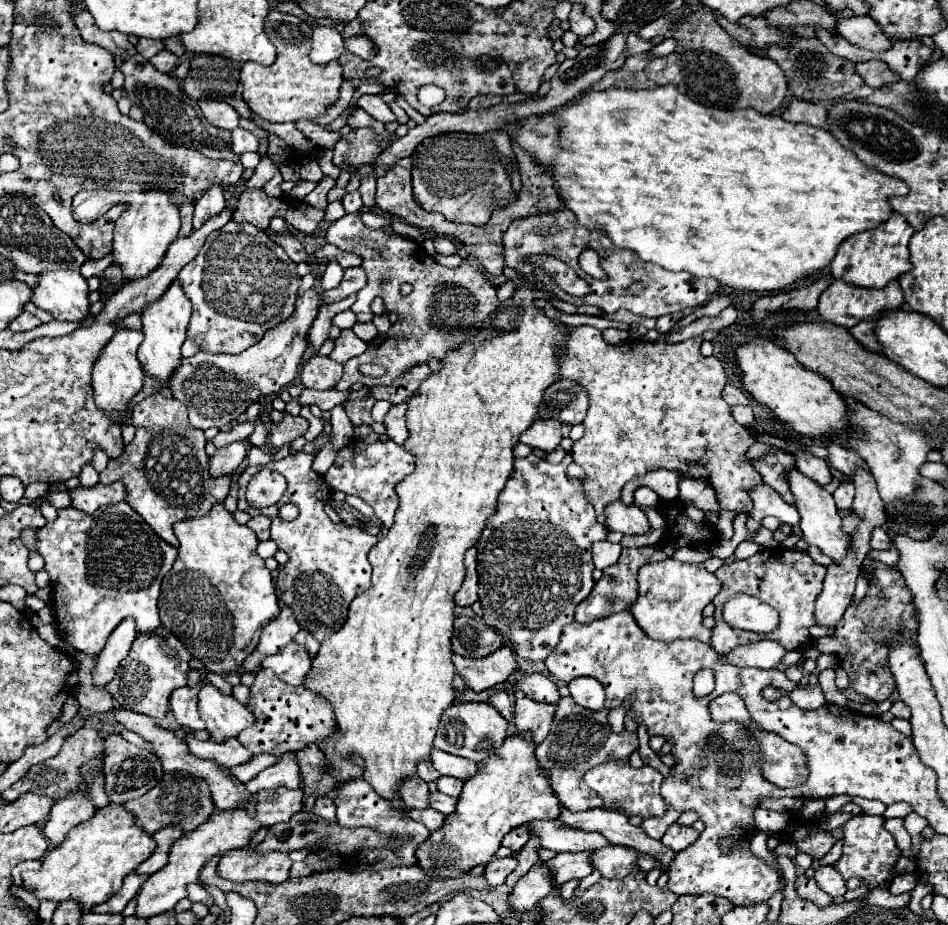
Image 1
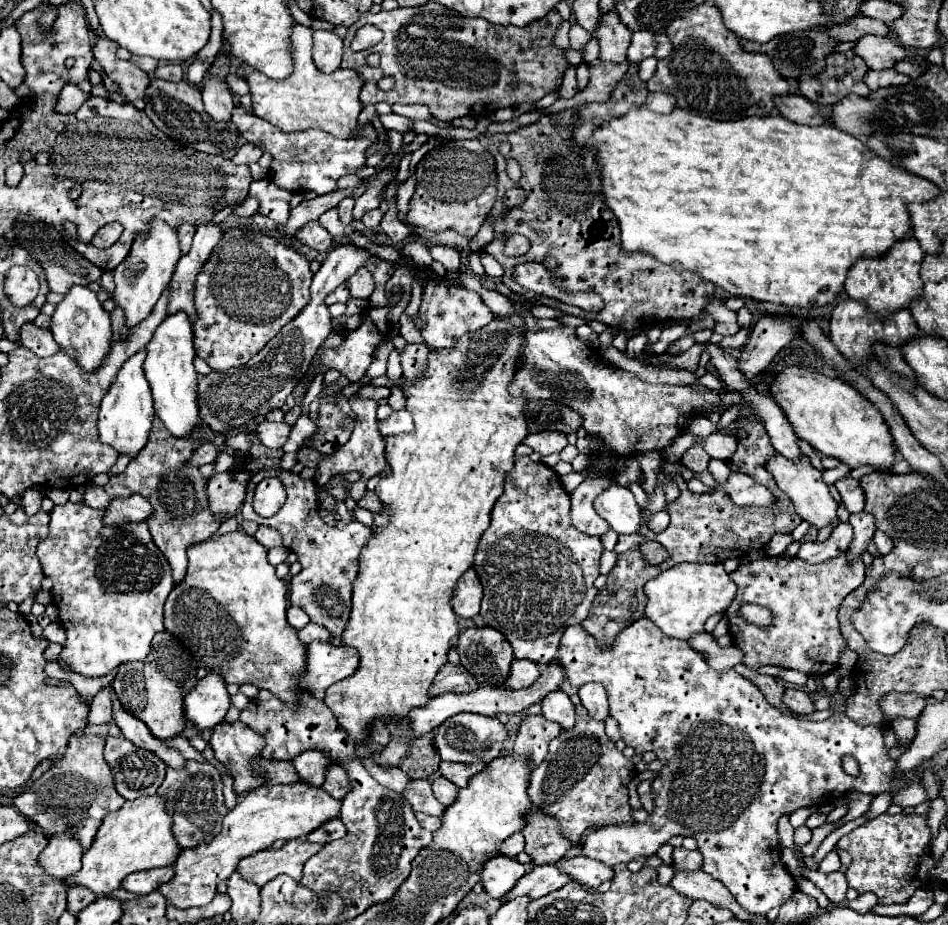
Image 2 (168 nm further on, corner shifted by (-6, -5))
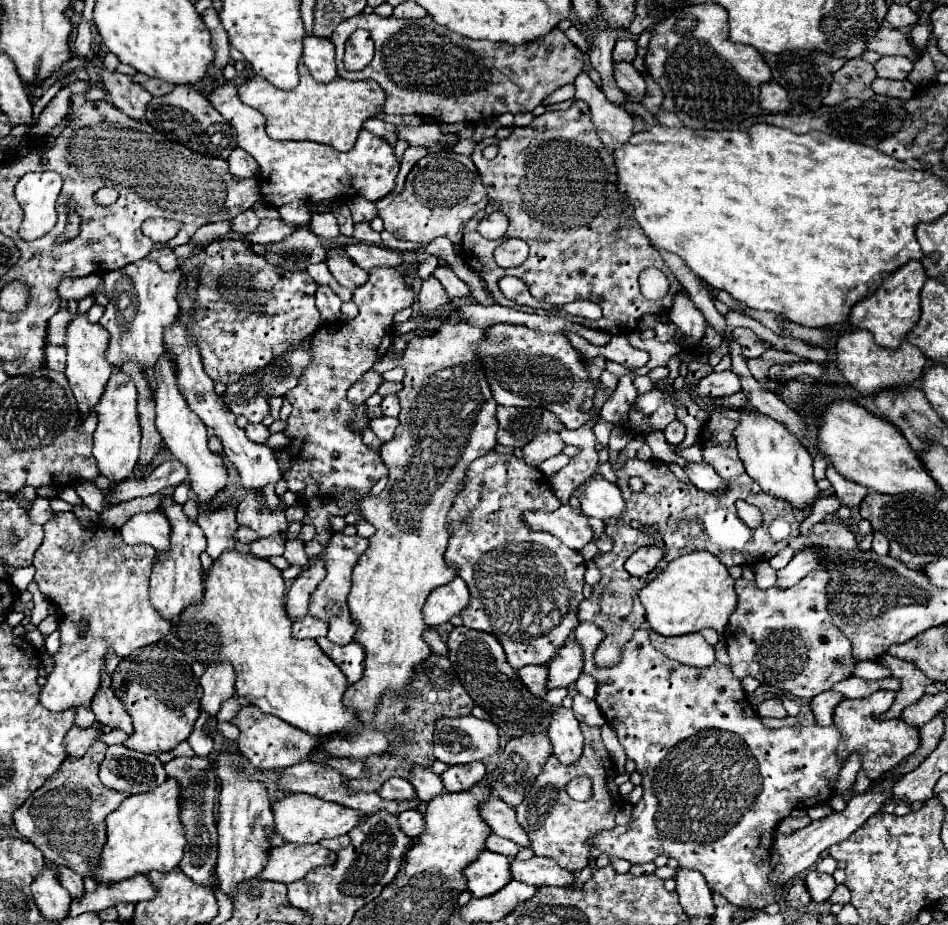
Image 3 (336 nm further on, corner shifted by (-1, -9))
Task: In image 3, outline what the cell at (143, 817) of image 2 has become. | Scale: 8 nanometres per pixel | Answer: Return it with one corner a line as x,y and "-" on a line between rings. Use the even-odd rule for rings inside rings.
166,779
154,791
126,797
126,801
106,817
106,845
102,847
100,863
90,877
94,877
96,883
114,885
138,873
146,875
150,871
172,871
178,867
186,843
178,819
178,799
180,791
176,779

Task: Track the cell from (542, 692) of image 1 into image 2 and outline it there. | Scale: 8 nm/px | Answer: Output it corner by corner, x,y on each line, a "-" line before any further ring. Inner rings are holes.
553,691
543,701
543,717
559,723
563,729
571,729
575,725
575,705
563,691

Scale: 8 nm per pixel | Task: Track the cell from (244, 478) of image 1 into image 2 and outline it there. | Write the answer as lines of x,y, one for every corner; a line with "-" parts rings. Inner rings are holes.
263,469
251,477
247,499
241,507
241,515
245,519
257,521
259,525
277,529
283,537
283,545
291,549
293,553
297,553
303,569
299,575
291,577
289,601
291,605
301,607
311,617
313,623
327,627
331,633
331,643
341,645
341,633
351,613
351,585
359,571
357,557
363,545
367,543
371,529
361,525
359,521
351,521
349,525
339,521
335,527
327,527
323,519
319,517
319,501
315,495
315,483
303,481
299,475
289,473
289,471
279,471
279,469
-
265,473
279,473
279,479
285,483
285,489
287,489
285,505
273,517
267,517
267,519
259,517
253,511
253,491
265,479

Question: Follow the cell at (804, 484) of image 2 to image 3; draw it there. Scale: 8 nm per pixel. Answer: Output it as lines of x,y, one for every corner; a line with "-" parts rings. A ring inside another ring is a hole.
742,413
742,419
734,431
738,455
744,461
746,473
758,481
764,493
788,501
794,509
804,511
806,507
814,507
818,499
824,497
824,491
816,487
812,475
812,457
806,447
786,431
782,423
758,413

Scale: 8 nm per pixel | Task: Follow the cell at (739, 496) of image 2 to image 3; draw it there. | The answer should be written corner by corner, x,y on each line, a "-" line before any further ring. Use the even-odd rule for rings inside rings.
690,463
690,465
686,467
686,473
688,473
690,481
692,481
700,491
718,493
718,491
724,491
724,489
726,489
724,479
720,479
720,475
718,475
710,465

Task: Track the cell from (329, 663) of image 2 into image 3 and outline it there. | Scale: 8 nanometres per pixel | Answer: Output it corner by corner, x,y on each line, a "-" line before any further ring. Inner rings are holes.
322,637
322,639
316,639
316,643
340,667
340,671
346,675
350,683
356,683
362,677
364,649
356,641
348,645
336,645
336,643
330,643
326,637

